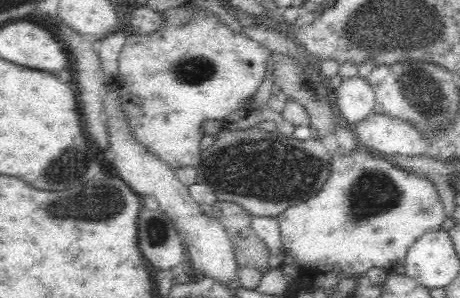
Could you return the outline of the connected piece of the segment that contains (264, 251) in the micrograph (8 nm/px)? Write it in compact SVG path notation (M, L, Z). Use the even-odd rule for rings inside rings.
M220 201L212 206L211 216L224 226L233 245L236 261L240 268L254 268L264 274L269 269L270 252L252 228L252 213L242 205Z

